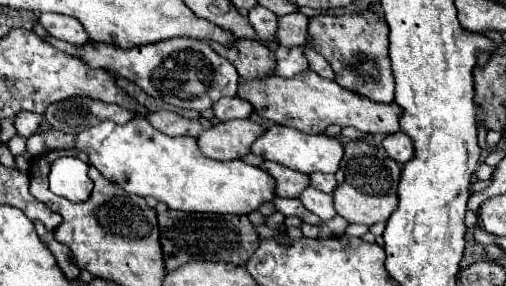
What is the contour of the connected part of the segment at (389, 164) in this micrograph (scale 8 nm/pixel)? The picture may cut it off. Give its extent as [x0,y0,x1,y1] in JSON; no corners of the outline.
[333,140,401,224]

